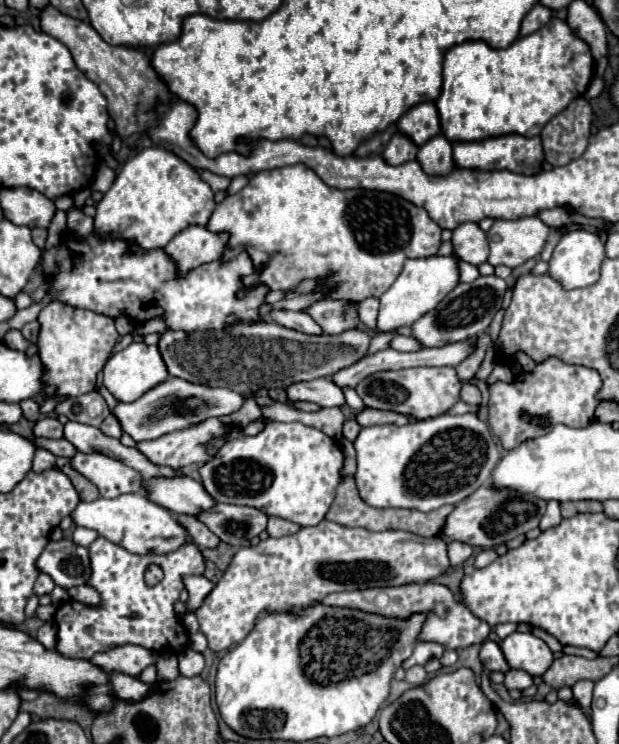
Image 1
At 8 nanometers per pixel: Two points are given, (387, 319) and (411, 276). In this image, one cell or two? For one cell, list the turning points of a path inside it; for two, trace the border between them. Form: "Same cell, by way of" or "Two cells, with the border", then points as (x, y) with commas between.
Same cell, by way of (397, 296)

